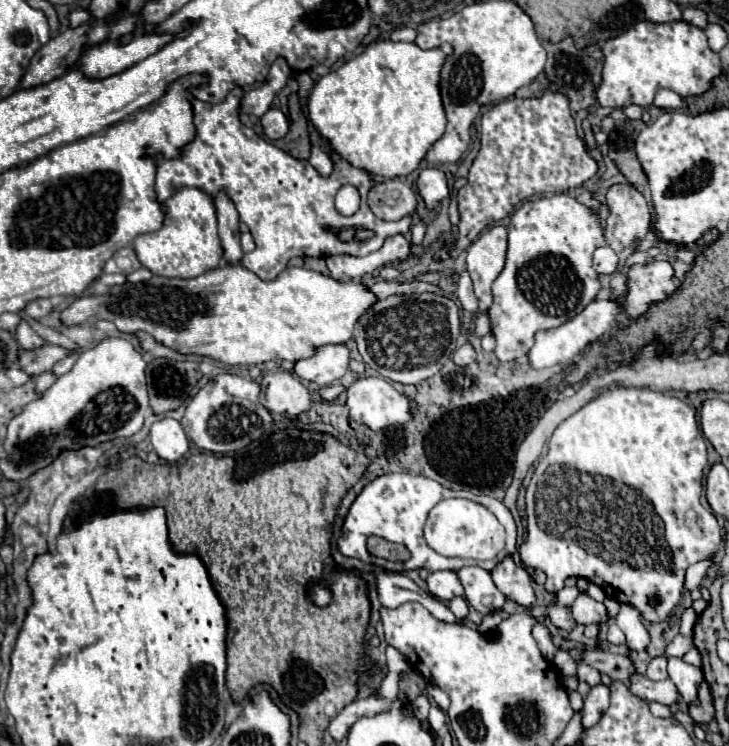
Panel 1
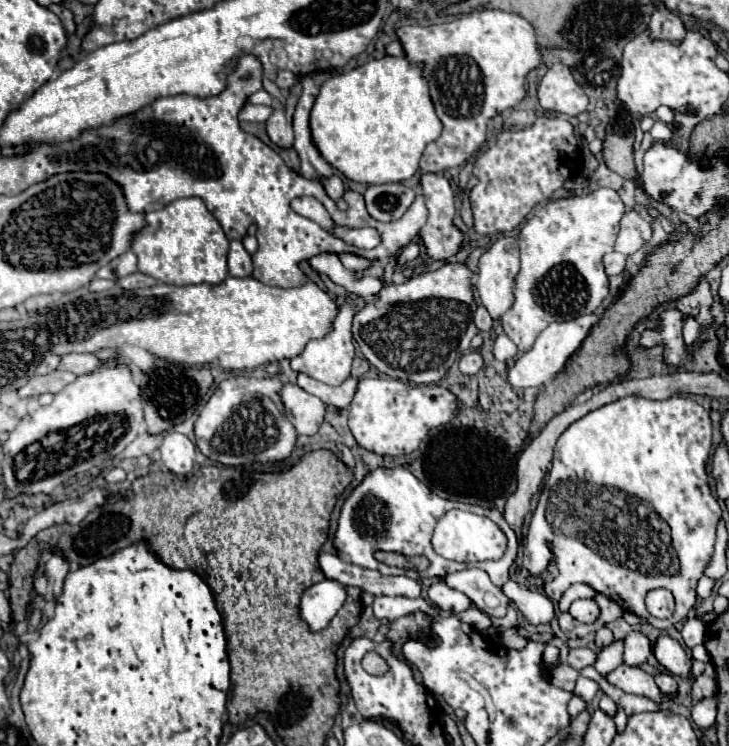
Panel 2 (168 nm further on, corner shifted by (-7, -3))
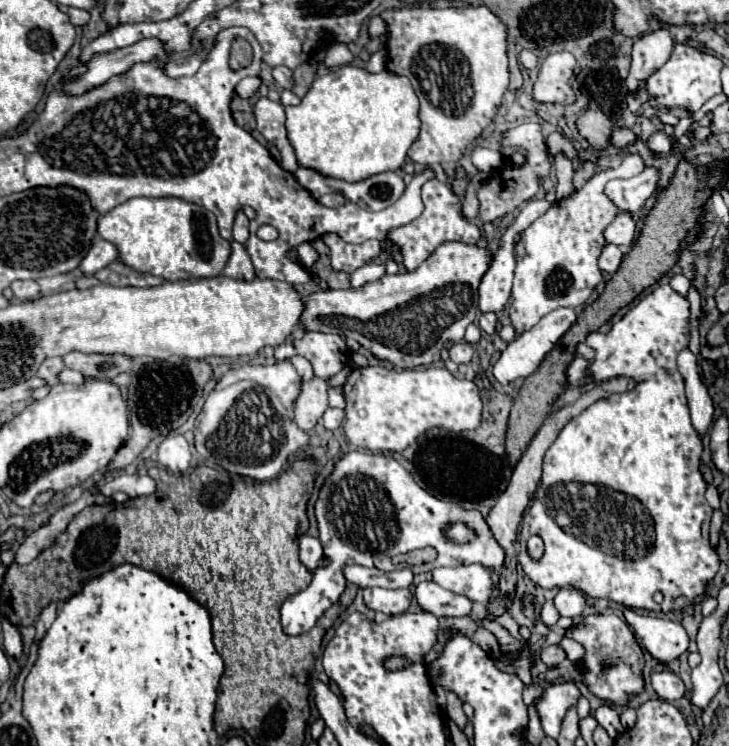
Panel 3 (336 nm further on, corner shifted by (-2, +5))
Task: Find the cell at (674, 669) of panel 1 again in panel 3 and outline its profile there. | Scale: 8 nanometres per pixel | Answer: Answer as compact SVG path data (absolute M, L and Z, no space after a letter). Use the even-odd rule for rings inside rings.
M630 608L624 609L624 617L654 659L670 663L688 649L688 635L680 623L660 617L638 615Z

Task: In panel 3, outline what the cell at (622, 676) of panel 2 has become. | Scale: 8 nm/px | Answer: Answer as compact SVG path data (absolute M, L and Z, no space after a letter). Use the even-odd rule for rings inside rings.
M564 637L564 639L560 641L560 647L566 651L568 659L570 659L574 665L582 663L582 659L584 659L586 651L584 651L584 647L582 647L580 643L576 643L576 641L574 641L574 639L570 639L570 637Z

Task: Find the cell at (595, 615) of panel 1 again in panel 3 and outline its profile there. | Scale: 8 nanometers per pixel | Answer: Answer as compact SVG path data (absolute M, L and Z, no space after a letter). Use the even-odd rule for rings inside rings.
M566 587L566 589L558 591L558 595L554 597L554 603L556 603L556 609L560 615L578 619L586 607L586 597L582 591Z

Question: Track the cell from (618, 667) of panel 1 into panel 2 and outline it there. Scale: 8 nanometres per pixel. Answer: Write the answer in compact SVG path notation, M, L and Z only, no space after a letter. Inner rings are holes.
M577 647L577 649L569 649L569 657L567 657L567 665L571 665L573 669L583 669L587 665L593 665L597 659L597 653L593 649L585 649L585 647Z

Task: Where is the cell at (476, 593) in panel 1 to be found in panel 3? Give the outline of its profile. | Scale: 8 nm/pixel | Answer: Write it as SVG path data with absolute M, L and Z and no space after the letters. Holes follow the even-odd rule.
M460 565L460 567L444 567L432 571L434 581L454 593L466 595L470 601L488 603L494 591L492 577L486 567L474 565Z

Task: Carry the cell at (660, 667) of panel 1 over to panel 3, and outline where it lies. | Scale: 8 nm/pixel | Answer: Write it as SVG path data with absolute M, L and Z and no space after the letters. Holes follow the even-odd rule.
M654 671L650 675L650 681L652 681L652 687L658 693L658 697L664 701L676 701L684 695L682 679L672 671Z

